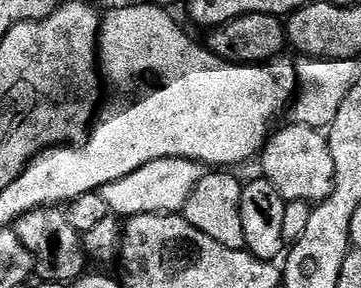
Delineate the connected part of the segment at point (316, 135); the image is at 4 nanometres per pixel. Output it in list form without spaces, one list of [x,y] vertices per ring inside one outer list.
[[[292,122],[286,124],[286,128],[278,136],[276,133],[260,153],[264,179],[273,183],[286,202],[304,200],[316,206],[329,197],[335,186],[335,162],[331,158],[329,141],[324,131]]]

